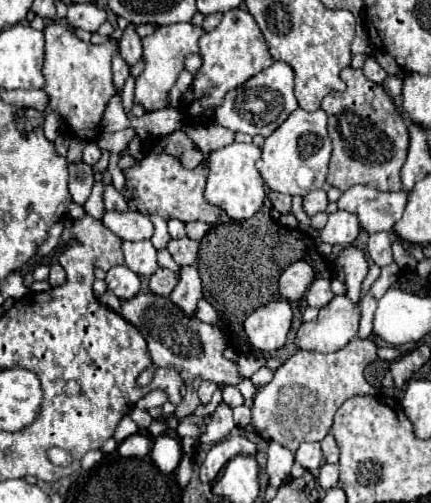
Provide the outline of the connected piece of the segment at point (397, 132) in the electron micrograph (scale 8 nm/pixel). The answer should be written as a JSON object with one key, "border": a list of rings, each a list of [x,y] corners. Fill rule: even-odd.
{"border":[[[346,67],[340,77],[348,85],[346,91],[328,93],[322,99],[322,109],[328,115],[328,133],[332,139],[332,157],[326,181],[340,191],[354,185],[368,185],[388,193],[400,191],[400,169],[408,153],[408,129],[402,115],[386,91],[378,83],[372,83],[362,69]]]}

